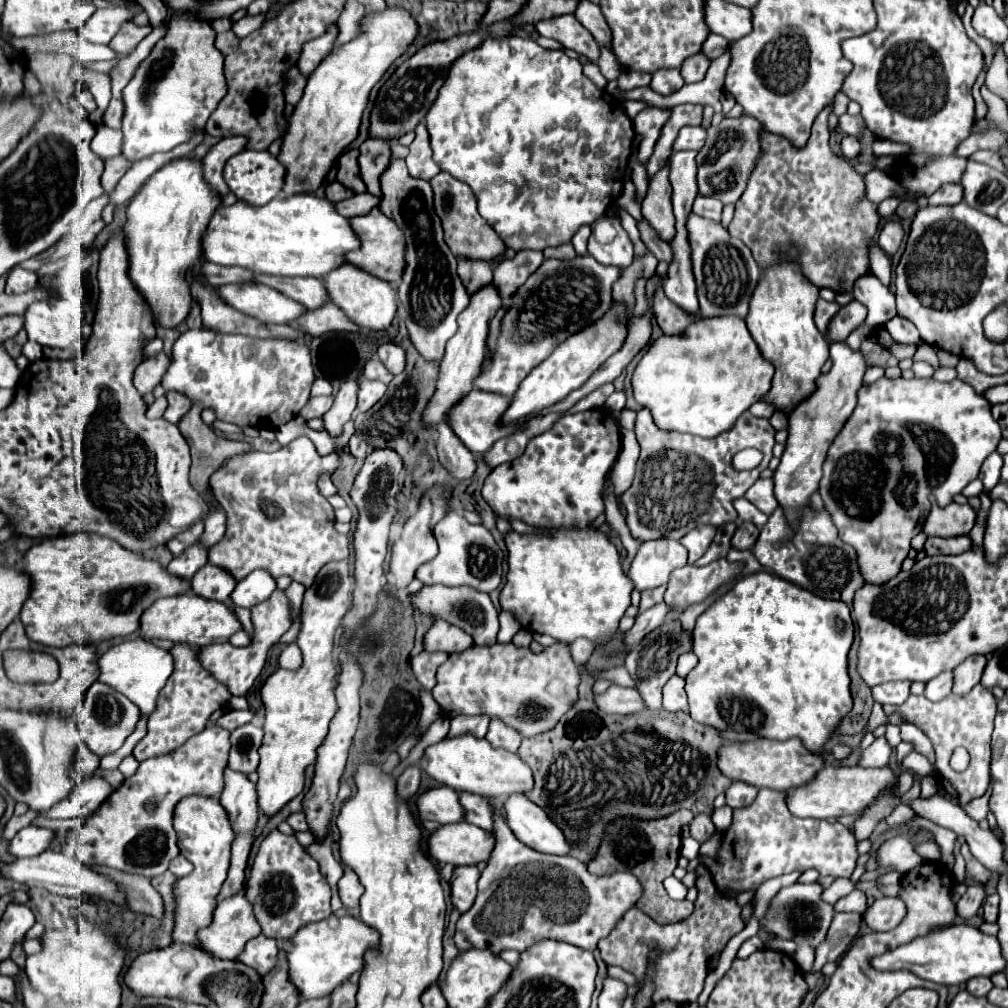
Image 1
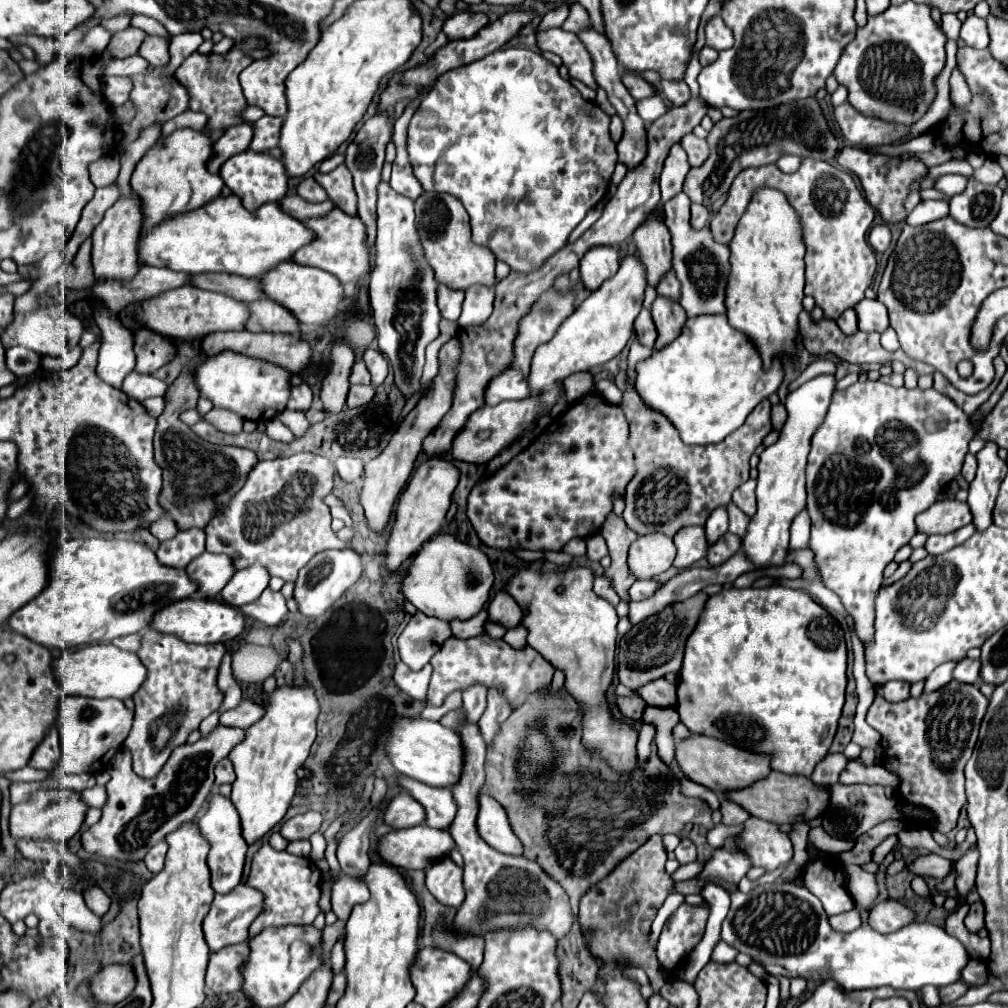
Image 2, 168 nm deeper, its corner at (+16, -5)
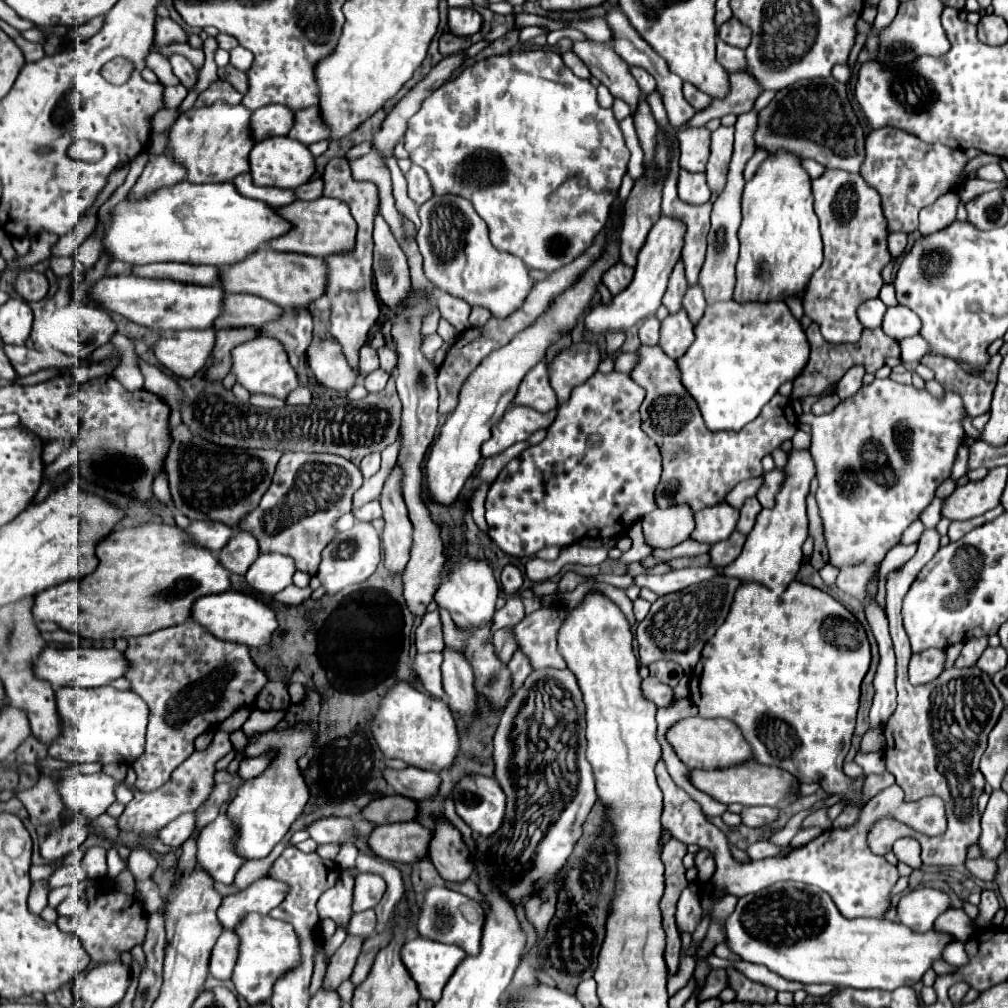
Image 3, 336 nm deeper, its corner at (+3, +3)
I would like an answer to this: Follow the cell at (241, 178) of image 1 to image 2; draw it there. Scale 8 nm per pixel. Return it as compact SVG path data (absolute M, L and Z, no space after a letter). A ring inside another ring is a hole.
M250 149L230 157L222 165L220 177L232 189L232 193L242 199L244 207L248 207L250 211L260 207L262 203L274 203L274 201L282 199L286 195L286 191L288 191L288 173L286 173L284 163L274 159L268 153L256 153L256 151L250 151Z

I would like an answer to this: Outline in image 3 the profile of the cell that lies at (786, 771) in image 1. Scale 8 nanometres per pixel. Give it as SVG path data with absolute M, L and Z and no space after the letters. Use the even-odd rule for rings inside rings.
M689 717L679 723L675 723L669 733L667 741L673 745L679 759L689 769L725 769L733 765L741 765L747 761L753 761L753 753L745 737L741 735L739 727L729 719L703 719L703 717Z

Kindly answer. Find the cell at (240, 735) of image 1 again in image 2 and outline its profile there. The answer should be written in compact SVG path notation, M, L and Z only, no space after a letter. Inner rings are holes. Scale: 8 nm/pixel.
M222 759L218 765L216 765L216 785L220 783L234 783L236 775L234 775L234 767L228 759Z

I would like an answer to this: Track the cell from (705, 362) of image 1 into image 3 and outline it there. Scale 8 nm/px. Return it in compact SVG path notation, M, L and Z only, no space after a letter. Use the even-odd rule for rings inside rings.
M785 301L771 303L713 303L695 325L695 341L687 353L677 359L681 383L693 395L709 431L739 431L751 423L765 403L777 393L785 381L793 381L809 359L809 341L801 323L791 315Z

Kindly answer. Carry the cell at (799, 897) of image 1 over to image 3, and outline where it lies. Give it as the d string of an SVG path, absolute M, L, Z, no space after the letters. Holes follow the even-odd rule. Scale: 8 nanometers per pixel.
M781 883L781 891L763 889L739 899L733 915L727 919L727 947L739 953L745 961L761 963L773 973L799 983L831 983L837 987L853 989L883 989L893 991L903 985L917 985L921 977L933 967L935 961L943 961L943 949L955 941L953 935L931 929L927 933L913 933L905 925L887 919L845 919L831 897L809 885Z

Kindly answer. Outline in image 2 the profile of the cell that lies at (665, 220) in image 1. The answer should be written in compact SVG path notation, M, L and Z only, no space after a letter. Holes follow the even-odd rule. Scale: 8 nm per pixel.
M654 213L648 217L648 221L642 223L632 235L638 255L646 267L648 283L656 289L662 277L672 269L672 243L670 233L662 219L658 219Z

